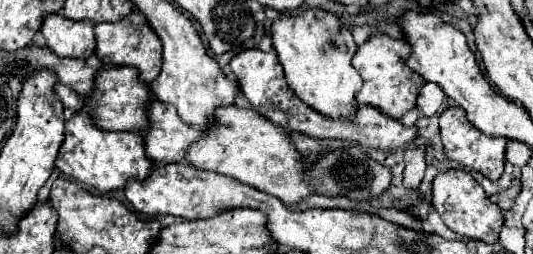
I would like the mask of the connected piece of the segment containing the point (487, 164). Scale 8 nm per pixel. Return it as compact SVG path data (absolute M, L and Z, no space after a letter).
M460 106L454 108L446 108L440 114L440 136L442 136L442 144L444 144L444 154L450 160L460 162L464 168L482 172L488 180L498 180L504 172L504 154L506 154L506 138L492 138L492 136L484 136L478 128L474 128L468 118L466 112Z

